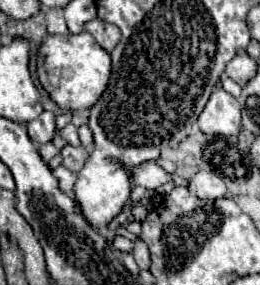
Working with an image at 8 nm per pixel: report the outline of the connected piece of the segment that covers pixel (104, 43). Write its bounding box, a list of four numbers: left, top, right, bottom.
[85,19,121,51]

